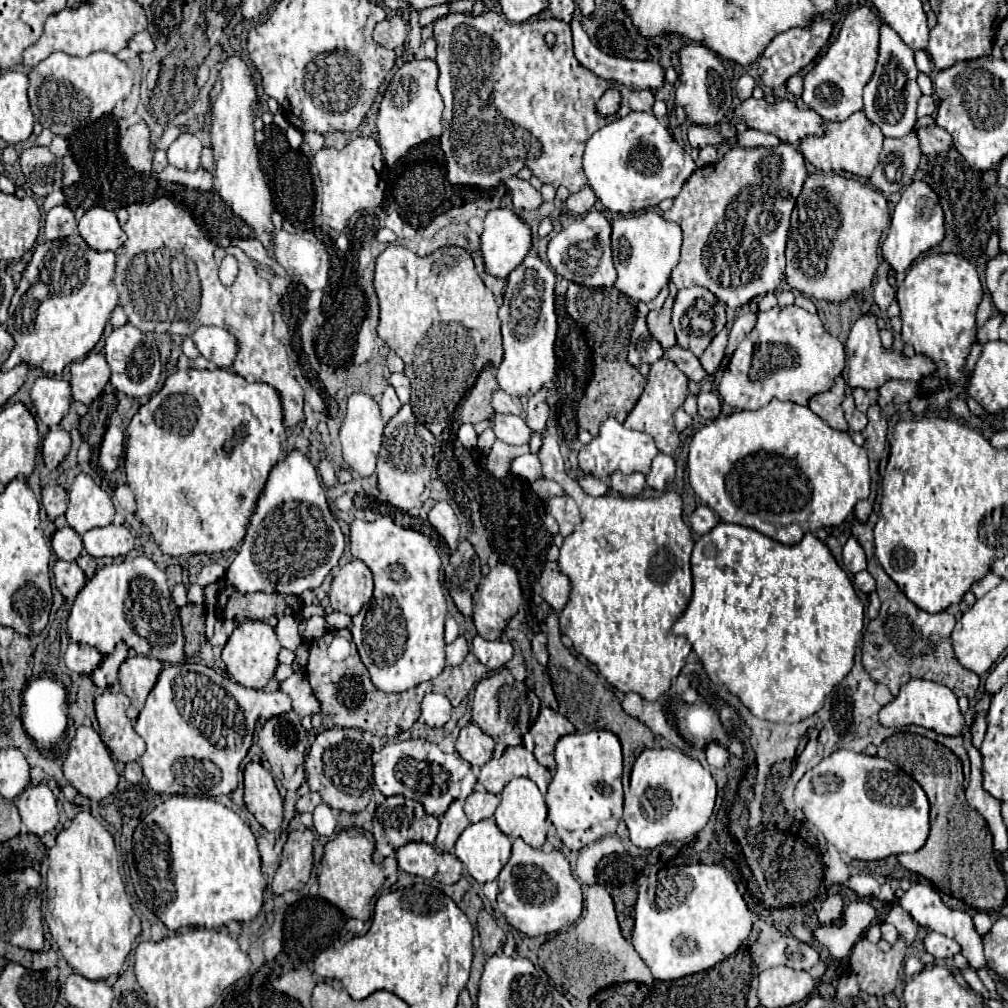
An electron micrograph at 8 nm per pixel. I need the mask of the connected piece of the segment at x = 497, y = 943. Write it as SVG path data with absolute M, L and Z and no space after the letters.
M481 909L477 915L477 929L479 929L481 950L487 957L493 956L503 947L506 935L497 927L495 919L485 909Z

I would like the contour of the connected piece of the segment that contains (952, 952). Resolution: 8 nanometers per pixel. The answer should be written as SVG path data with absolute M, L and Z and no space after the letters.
M935 931L927 933L927 937L923 939L923 947L939 959L953 959L957 953L961 953L961 945L955 939L949 939Z

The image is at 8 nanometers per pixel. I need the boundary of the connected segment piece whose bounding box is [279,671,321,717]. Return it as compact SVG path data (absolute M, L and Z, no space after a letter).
M295 671L289 679L281 681L281 691L285 691L291 701L293 701L293 711L299 715L299 717L305 717L305 715L313 715L313 713L321 713L319 709L319 701L317 697L313 695L311 687L309 687L309 681L305 679L303 671Z

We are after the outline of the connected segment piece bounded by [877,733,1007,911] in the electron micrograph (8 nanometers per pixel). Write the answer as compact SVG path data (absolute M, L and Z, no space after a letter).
M893 733L881 745L877 755L893 761L909 773L927 793L930 804L930 831L927 843L911 855L899 855L899 863L927 877L939 891L965 901L971 907L993 911L1007 897L1003 873L993 855L993 835L985 819L965 801L962 763L945 745L915 733Z

